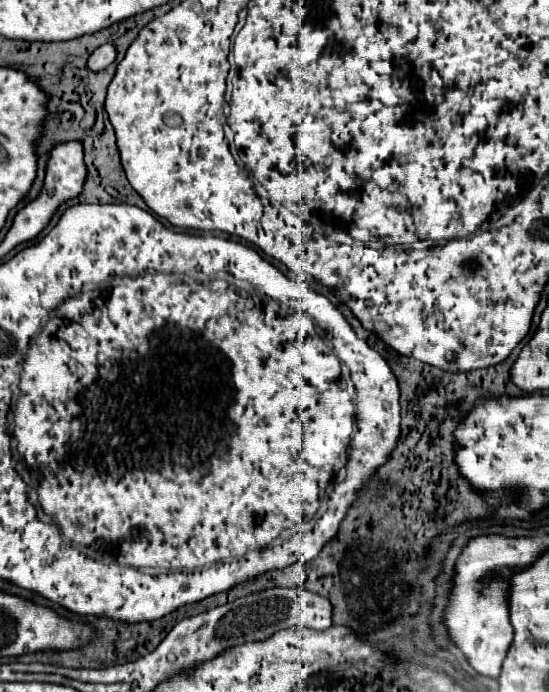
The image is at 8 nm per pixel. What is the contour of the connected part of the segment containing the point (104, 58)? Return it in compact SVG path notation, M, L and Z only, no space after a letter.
M105 43L101 45L99 49L95 49L89 57L89 69L93 71L101 71L101 69L107 69L113 61L115 61L115 55L117 55L117 49L113 43Z

